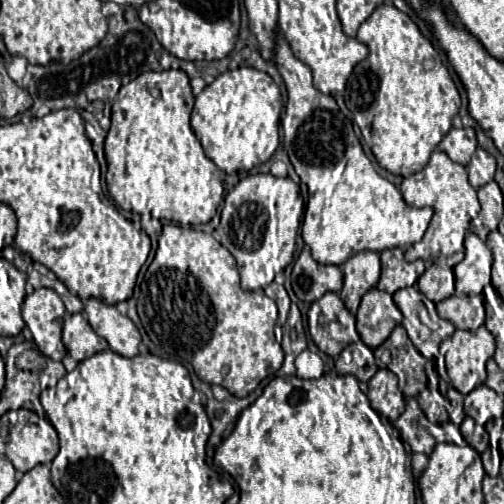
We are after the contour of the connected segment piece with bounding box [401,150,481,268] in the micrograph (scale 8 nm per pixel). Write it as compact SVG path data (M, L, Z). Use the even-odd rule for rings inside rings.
M435 150L431 154L431 160L427 162L427 166L421 172L403 180L401 194L403 194L405 202L415 208L431 206L435 210L425 236L407 248L405 260L413 262L413 260L421 258L425 262L433 262L437 266L449 266L449 268L459 264L465 256L463 238L469 230L471 218L477 216L481 210L479 200L477 200L477 190L469 184L465 166L449 160L449 156L445 152Z

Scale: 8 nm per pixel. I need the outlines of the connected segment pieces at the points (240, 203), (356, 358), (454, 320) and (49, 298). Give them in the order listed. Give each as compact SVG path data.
M251 174L243 178L225 198L221 210L221 224L217 228L219 242L235 256L241 288L247 292L267 288L277 272L293 260L295 240L305 212L305 202L299 186L291 178L277 178L273 174Z
M363 342L349 344L335 360L337 374L353 374L361 384L367 384L379 370L375 364L373 350Z
M483 290L471 296L449 296L437 302L437 312L443 320L449 320L457 330L477 330L484 324L485 309L482 292Z
M37 288L25 296L21 306L23 320L33 334L37 348L53 358L61 360L65 356L65 346L61 342L61 326L65 316L65 306L57 292L51 288Z

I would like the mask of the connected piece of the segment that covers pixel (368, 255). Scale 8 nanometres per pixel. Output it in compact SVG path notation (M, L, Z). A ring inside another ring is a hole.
M371 250L359 252L359 254L351 256L341 266L341 270L343 270L345 284L343 284L343 290L339 292L339 296L341 296L343 304L355 314L363 294L367 290L371 290L377 284L379 276L381 276L379 254L371 252Z

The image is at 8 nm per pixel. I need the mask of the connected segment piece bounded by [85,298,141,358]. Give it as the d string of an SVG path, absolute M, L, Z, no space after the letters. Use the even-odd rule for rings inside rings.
M89 298L85 302L85 316L91 328L109 342L109 348L125 358L133 358L139 354L141 334L137 326L117 312L115 306L109 306L97 298Z

